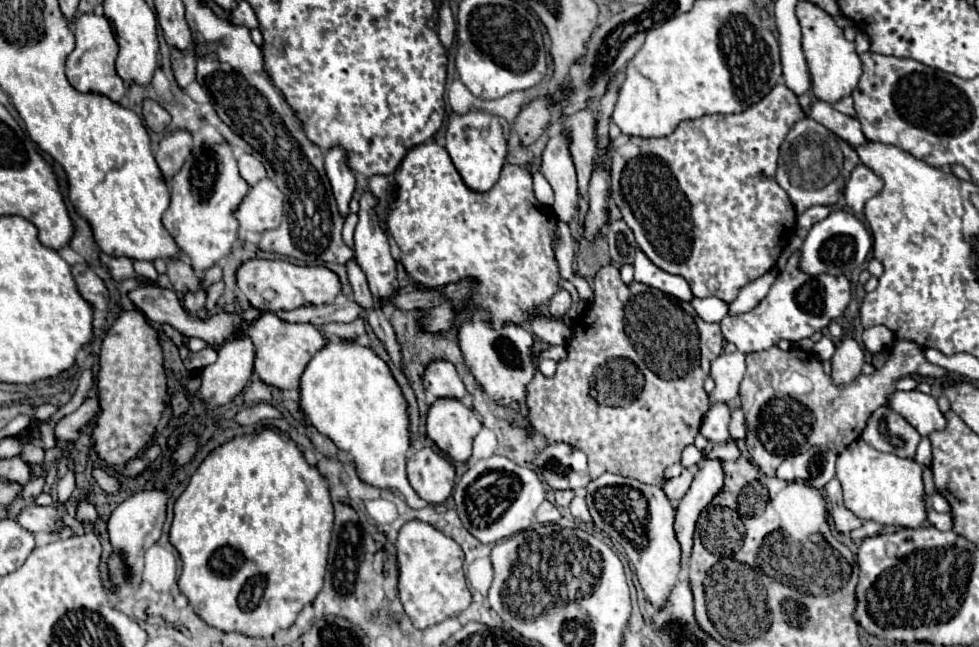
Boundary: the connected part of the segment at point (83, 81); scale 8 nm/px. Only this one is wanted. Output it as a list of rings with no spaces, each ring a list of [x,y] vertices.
[[[96,14],[80,16],[76,20],[76,26],[74,26],[74,38],[76,38],[76,46],[66,62],[66,76],[68,76],[70,84],[78,92],[92,92],[92,94],[106,96],[112,102],[120,102],[126,94],[126,86],[114,70],[118,44],[114,40],[114,34],[112,34],[108,20],[104,16],[96,16]]]

